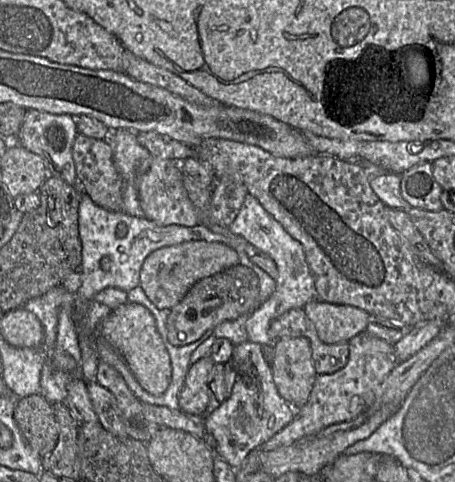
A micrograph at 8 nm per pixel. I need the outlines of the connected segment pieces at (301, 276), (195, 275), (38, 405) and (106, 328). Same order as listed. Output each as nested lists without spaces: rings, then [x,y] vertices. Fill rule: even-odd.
[[[247,195],[234,221],[229,225],[230,233],[244,238],[247,242],[268,254],[275,262],[278,277],[275,280],[274,293],[263,302],[245,323],[247,338],[260,345],[273,344],[268,335],[270,324],[291,309],[303,309],[304,306],[317,299],[314,277],[307,264],[303,246],[292,238],[253,196]]]
[[[189,241],[163,247],[150,253],[140,269],[139,285],[149,300],[159,309],[171,309],[197,281],[239,263],[236,250],[220,242]]]
[[[41,394],[18,398],[14,418],[26,442],[41,457],[53,450],[58,440],[59,425],[51,403]]]
[[[127,302],[113,309],[98,326],[95,349],[100,338],[124,358],[136,380],[146,392],[151,395],[160,395],[167,389],[171,379],[170,359],[156,329],[155,319],[146,307]]]

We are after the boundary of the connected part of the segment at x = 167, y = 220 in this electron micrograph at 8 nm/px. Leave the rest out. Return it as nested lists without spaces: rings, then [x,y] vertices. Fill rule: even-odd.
[[[152,158],[148,169],[139,177],[138,195],[144,218],[157,225],[196,226],[199,214],[183,184],[184,173],[178,162]]]

